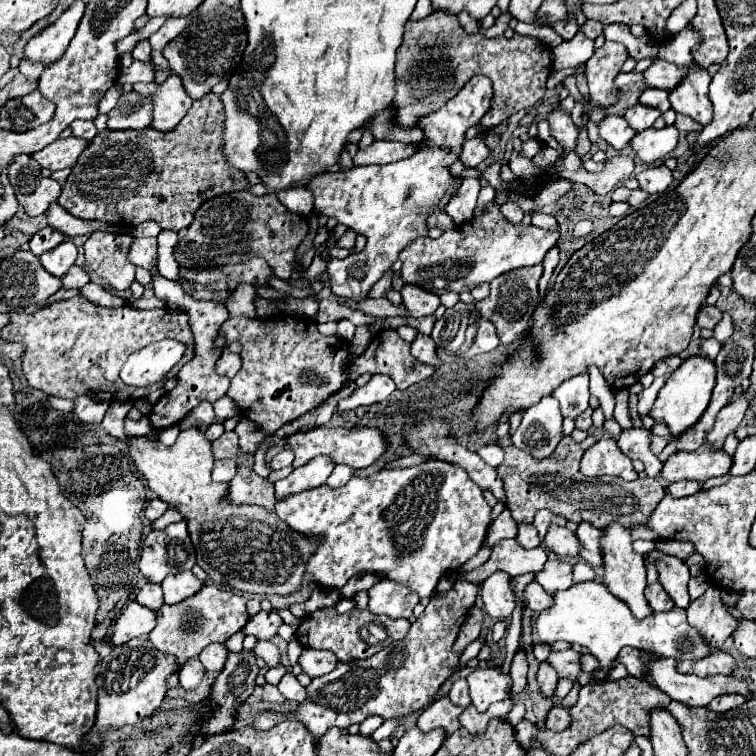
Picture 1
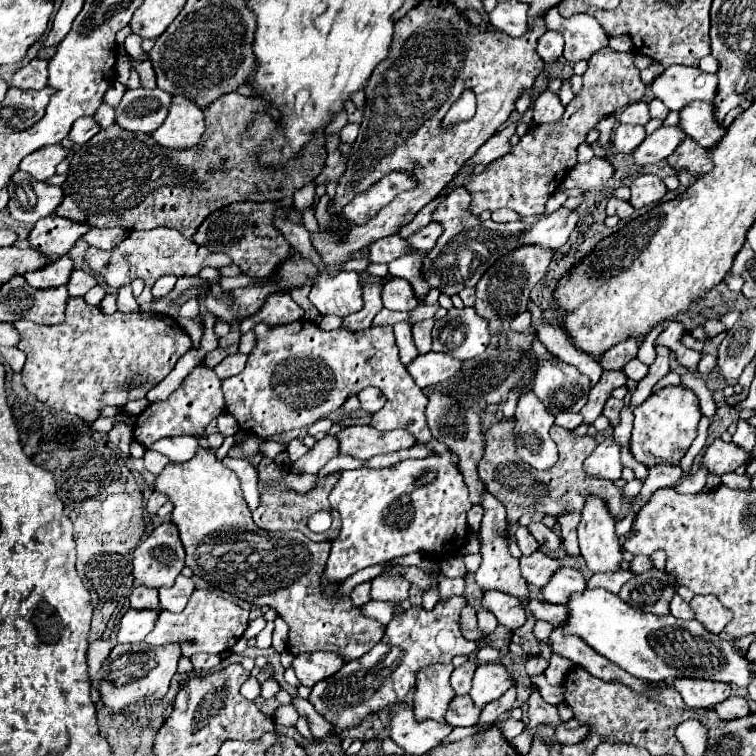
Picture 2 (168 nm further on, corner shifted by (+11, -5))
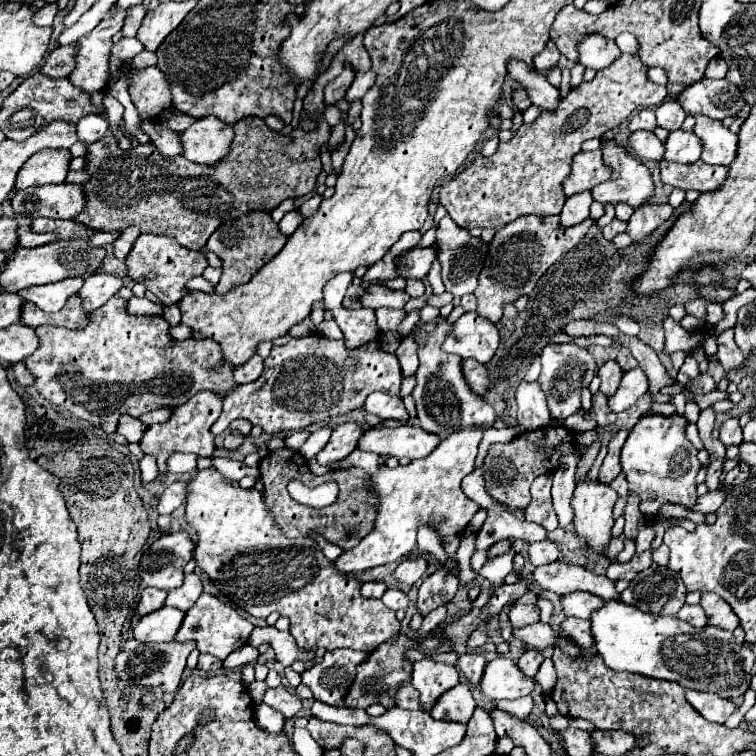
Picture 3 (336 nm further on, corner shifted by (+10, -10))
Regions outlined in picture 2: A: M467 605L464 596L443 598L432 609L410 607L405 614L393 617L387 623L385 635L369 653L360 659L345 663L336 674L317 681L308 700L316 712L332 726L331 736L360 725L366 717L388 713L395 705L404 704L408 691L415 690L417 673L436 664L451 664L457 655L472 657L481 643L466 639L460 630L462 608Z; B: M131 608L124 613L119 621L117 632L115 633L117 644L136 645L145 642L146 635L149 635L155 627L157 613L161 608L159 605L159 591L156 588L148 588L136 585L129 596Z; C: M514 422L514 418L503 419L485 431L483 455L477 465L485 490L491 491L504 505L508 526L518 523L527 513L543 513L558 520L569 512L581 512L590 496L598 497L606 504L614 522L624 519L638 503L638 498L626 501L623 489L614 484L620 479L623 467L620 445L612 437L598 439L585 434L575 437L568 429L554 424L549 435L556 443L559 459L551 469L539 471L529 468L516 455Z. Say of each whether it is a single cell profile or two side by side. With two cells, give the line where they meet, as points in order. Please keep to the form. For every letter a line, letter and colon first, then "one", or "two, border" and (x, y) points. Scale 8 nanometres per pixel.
A: one
B: two, border (131, 608), (155, 608), (158, 610)
C: two, border (600, 439), (592, 452), (583, 461), (582, 468), (590, 476), (606, 478), (613, 482)

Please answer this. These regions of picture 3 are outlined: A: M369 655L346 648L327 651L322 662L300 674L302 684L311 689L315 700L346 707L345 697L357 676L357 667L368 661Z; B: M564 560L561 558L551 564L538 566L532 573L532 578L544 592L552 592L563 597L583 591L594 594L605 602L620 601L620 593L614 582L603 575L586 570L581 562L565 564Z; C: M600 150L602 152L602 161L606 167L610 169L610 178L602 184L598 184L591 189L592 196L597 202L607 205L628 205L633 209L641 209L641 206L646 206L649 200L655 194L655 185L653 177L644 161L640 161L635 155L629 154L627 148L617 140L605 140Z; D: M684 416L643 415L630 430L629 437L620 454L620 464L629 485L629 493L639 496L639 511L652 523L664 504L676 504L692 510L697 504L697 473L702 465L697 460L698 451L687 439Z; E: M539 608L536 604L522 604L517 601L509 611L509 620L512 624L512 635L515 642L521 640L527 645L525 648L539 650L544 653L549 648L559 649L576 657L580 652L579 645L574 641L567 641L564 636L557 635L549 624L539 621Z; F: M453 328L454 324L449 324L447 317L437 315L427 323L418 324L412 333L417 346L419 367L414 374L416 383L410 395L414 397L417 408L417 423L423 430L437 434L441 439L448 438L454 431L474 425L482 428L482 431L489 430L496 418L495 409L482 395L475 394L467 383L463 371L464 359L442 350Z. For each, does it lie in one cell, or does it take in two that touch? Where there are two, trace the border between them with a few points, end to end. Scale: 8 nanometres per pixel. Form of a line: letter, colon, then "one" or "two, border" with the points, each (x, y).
A: one
B: one
C: one
D: one
E: two, border (539, 622), (525, 625), (512, 626)
F: one

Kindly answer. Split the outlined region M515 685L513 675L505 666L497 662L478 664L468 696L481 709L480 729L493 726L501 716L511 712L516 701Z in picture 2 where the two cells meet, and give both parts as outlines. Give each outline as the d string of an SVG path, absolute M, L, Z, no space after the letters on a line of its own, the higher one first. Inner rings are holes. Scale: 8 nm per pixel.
M497 662L482 663L478 664L474 672L468 696L476 708L483 709L515 685L513 675L505 666Z
M510 687L504 695L500 698L488 703L481 709L481 716L478 721L480 729L486 729L493 726L494 722L497 721L501 716L508 715L511 712L514 701L516 701L516 687Z

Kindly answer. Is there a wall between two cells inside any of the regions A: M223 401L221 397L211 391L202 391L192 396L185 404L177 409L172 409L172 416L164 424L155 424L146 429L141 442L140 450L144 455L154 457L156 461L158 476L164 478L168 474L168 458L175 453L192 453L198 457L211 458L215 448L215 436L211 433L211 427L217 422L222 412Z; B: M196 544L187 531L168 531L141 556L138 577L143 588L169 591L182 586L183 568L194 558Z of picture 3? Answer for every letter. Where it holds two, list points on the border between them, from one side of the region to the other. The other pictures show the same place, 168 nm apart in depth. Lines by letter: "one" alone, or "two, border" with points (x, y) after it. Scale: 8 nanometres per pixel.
A: one
B: one

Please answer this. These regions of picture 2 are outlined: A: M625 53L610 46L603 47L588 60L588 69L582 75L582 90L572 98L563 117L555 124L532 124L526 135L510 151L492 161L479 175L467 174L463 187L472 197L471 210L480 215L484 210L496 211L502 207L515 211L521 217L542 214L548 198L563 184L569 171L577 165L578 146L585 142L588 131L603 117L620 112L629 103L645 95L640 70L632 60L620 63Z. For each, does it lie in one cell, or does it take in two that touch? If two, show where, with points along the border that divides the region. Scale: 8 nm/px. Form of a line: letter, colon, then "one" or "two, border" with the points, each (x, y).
A: one

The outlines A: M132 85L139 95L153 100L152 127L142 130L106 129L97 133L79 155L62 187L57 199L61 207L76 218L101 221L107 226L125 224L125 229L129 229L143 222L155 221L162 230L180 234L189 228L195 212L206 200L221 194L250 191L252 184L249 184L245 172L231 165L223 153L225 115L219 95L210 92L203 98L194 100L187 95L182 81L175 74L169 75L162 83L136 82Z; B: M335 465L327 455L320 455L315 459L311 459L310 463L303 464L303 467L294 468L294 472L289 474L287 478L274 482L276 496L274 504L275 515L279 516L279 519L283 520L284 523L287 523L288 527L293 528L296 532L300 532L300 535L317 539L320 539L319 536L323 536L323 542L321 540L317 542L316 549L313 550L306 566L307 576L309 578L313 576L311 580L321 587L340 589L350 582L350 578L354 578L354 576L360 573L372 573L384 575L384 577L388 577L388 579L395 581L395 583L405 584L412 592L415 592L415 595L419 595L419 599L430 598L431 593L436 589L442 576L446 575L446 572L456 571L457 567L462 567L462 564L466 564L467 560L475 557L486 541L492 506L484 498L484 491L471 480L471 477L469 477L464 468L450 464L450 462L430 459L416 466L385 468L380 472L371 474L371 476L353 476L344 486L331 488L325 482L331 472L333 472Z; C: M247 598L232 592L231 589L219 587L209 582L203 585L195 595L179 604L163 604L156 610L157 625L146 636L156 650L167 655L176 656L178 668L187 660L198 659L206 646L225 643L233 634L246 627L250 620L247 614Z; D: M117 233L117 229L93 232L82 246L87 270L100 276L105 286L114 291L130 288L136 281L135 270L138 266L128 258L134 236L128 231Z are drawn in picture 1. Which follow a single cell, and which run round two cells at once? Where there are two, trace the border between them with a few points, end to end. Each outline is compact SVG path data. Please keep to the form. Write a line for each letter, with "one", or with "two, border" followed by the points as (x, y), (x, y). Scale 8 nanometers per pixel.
A: two, border (194, 100), (188, 111), (170, 131), (161, 131), (151, 127)
B: two, border (324, 484), (300, 492), (276, 500)
C: one
D: one

